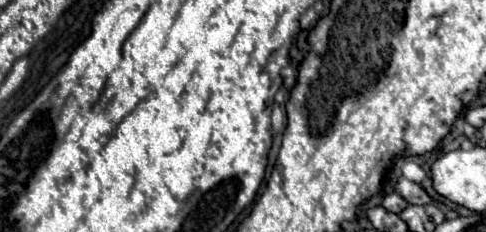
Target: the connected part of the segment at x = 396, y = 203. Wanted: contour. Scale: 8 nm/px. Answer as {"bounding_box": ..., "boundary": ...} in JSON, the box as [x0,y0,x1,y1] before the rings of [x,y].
{"bounding_box":[383,193,409,213],"boundary":[[[399,193],[387,195],[387,197],[383,199],[383,207],[385,207],[385,209],[389,209],[391,213],[401,213],[407,205],[409,205],[409,203],[407,203]]]}

